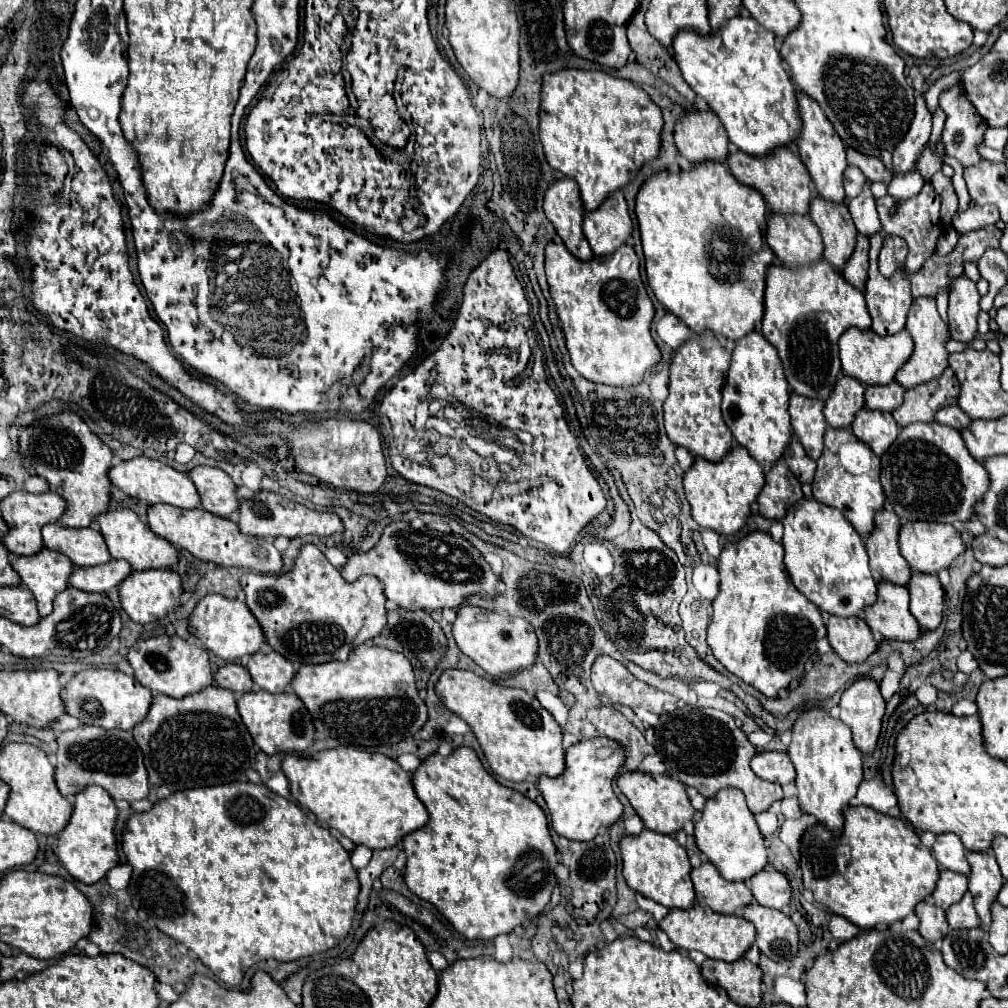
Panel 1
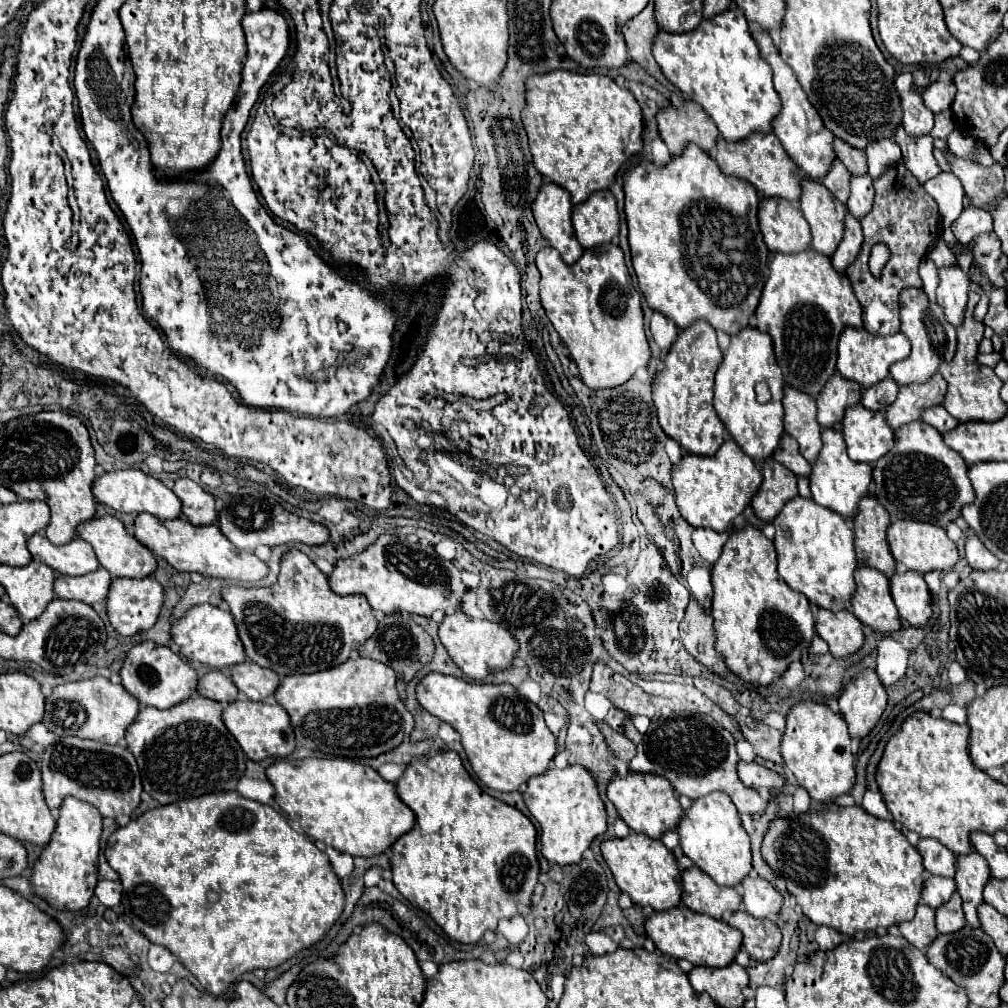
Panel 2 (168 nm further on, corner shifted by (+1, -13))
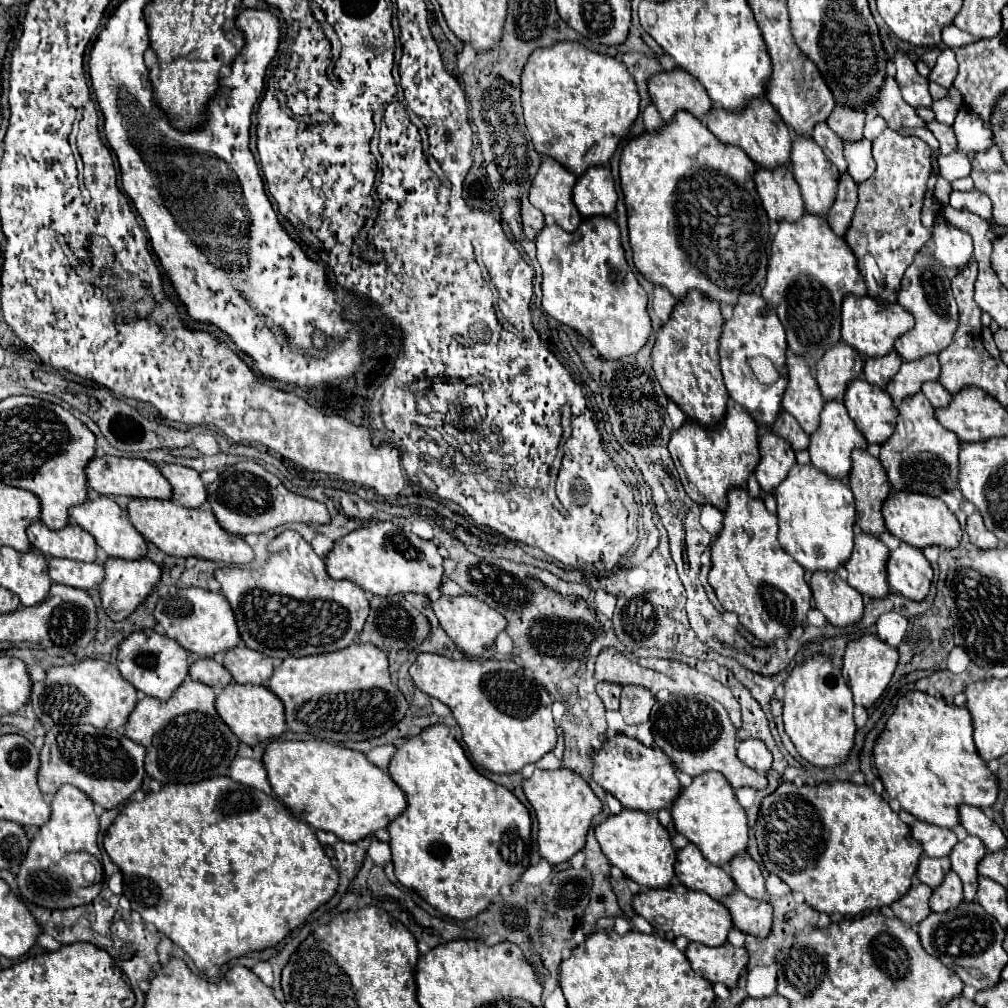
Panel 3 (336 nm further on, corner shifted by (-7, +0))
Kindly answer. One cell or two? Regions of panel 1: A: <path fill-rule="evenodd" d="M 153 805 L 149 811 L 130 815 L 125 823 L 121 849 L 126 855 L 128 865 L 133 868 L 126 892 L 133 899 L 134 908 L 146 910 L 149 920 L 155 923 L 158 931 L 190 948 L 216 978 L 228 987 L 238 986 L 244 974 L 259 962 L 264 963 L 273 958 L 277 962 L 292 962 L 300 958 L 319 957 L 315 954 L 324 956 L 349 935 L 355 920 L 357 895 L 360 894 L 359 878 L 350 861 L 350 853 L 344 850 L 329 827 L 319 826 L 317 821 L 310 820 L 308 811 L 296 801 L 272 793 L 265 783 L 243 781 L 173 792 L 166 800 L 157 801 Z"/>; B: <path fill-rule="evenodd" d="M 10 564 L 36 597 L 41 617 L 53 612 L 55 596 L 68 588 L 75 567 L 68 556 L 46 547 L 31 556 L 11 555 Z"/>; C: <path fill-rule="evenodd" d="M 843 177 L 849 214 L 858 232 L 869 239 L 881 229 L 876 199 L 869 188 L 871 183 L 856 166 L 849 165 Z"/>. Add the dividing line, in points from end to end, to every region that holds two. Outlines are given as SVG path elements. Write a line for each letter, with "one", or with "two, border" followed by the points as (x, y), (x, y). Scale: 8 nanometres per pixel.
A: one
B: one
C: two, border (867, 181), (863, 189), (847, 201)

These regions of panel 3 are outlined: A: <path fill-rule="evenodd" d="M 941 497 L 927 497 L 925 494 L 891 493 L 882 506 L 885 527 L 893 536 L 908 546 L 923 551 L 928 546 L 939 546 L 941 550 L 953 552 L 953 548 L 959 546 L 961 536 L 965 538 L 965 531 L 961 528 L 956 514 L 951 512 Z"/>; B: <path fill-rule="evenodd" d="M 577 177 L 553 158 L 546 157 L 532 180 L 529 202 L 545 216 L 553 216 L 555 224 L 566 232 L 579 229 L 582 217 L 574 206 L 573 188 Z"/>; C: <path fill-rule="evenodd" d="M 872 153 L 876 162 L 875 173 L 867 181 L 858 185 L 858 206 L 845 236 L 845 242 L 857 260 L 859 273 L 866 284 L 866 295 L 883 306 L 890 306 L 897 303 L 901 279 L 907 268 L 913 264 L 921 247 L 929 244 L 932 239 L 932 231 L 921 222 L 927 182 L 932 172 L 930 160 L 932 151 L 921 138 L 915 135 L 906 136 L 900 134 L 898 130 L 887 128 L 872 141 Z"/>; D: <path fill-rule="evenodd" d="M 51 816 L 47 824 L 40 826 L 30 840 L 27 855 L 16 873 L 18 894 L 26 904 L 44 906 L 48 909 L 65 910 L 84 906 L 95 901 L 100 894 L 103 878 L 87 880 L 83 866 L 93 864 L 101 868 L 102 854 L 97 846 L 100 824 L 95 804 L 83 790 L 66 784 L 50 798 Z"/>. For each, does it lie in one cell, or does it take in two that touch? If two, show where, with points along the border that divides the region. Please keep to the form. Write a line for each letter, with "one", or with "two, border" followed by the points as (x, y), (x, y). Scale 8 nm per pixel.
A: one
B: one
C: one
D: one

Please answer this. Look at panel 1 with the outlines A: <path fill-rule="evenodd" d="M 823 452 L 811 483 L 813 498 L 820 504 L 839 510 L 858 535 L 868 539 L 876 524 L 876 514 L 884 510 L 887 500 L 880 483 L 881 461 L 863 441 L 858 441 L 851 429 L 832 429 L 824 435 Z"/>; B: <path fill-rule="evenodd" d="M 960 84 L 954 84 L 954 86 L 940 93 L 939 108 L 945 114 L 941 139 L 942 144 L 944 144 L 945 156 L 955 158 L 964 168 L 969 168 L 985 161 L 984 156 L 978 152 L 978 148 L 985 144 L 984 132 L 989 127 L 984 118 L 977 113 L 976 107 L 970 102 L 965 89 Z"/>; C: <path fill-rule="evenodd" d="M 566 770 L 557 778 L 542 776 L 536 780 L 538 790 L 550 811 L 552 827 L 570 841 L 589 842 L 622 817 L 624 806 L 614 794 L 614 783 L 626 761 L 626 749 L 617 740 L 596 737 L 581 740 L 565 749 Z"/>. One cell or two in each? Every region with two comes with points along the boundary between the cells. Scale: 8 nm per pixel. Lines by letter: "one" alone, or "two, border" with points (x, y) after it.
A: one
B: one
C: one

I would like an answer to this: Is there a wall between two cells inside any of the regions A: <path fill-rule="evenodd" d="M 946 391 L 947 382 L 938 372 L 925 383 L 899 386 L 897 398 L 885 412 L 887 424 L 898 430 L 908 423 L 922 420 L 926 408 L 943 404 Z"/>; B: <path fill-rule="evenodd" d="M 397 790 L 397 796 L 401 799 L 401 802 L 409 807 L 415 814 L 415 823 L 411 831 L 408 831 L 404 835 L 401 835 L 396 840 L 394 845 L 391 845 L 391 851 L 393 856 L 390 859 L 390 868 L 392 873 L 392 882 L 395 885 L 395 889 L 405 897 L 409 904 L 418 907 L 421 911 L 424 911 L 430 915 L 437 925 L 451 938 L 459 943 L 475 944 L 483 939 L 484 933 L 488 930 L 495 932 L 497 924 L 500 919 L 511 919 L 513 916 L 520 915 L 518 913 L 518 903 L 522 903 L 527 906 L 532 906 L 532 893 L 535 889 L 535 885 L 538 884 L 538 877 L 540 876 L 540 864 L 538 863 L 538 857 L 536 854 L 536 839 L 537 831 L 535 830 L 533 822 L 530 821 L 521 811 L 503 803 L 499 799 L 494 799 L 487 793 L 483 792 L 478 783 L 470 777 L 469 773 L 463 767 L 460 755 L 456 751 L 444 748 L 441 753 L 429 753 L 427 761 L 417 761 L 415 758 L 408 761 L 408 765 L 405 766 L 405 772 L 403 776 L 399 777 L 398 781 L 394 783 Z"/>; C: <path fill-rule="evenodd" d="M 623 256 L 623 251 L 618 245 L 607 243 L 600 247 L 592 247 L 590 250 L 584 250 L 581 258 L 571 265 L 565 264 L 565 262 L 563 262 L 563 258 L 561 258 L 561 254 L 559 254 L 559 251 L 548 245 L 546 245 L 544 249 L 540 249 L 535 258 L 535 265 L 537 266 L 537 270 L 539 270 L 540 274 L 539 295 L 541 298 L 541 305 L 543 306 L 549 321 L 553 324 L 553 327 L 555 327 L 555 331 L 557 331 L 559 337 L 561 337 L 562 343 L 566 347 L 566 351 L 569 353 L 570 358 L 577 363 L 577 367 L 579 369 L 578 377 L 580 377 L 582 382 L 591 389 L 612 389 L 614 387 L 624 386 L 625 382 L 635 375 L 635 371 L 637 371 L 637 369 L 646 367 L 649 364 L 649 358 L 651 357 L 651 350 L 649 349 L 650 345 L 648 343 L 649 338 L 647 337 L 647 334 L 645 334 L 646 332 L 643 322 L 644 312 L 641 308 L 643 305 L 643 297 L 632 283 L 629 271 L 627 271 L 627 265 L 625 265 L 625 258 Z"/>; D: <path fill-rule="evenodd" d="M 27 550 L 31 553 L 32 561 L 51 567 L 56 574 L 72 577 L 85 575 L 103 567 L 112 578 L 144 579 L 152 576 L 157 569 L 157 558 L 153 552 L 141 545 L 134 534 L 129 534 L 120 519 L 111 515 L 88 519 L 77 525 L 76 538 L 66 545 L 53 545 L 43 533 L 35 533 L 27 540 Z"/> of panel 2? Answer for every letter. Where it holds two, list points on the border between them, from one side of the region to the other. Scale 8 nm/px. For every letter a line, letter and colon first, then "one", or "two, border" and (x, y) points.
A: one
B: one
C: one
D: two, border (76, 536), (88, 544), (100, 566)

